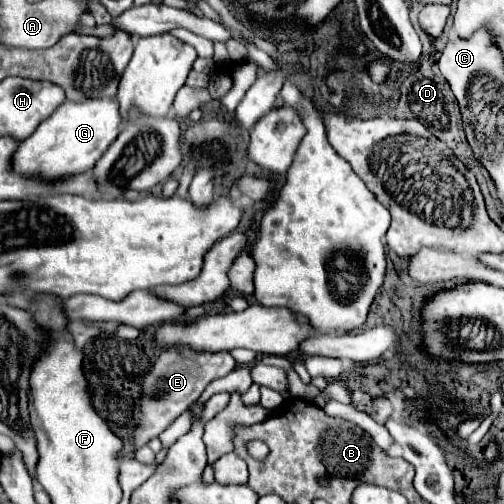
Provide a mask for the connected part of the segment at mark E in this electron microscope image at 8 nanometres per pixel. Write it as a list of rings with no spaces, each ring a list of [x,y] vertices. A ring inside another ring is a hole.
[[[172,348],[166,354],[162,352],[154,362],[152,370],[142,378],[142,396],[140,396],[140,418],[138,426],[132,432],[132,442],[136,448],[148,444],[148,440],[156,438],[164,432],[184,410],[190,408],[192,402],[200,398],[206,386],[214,378],[222,378],[234,370],[234,358],[230,352],[218,354],[194,354],[186,348]]]

